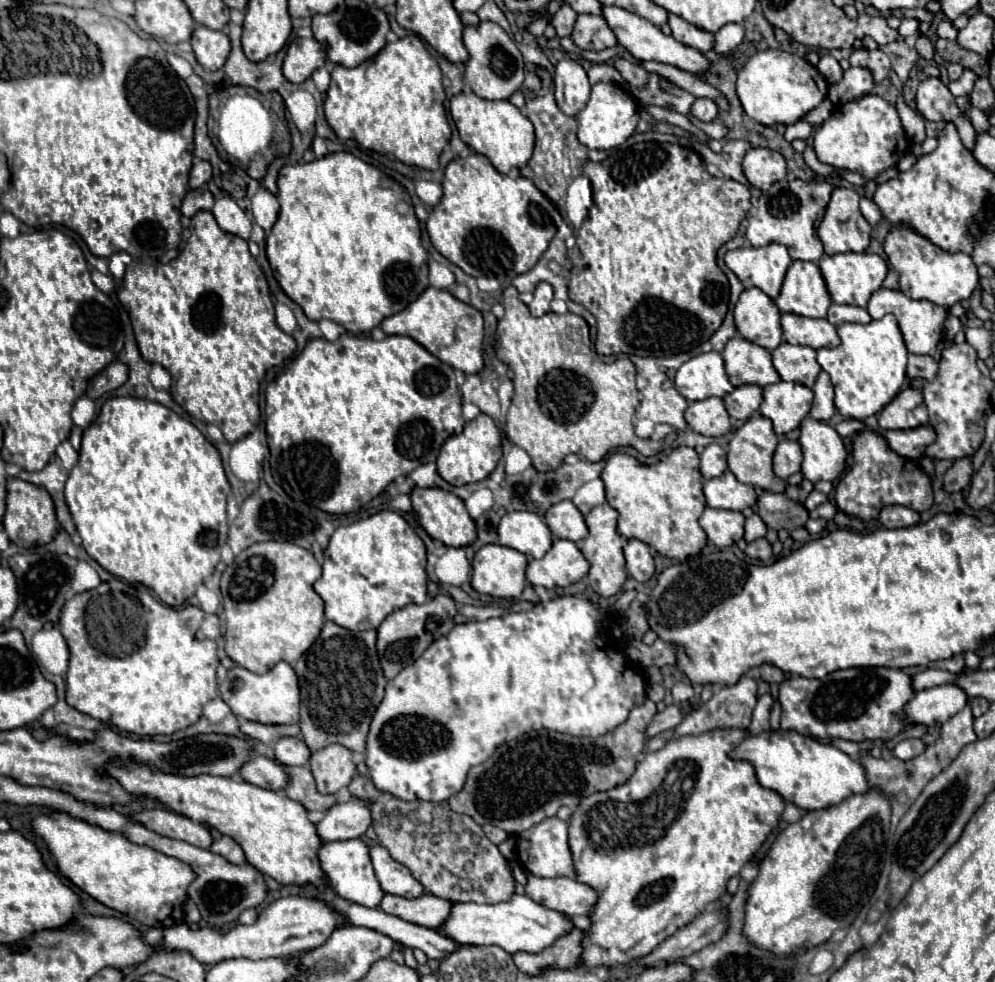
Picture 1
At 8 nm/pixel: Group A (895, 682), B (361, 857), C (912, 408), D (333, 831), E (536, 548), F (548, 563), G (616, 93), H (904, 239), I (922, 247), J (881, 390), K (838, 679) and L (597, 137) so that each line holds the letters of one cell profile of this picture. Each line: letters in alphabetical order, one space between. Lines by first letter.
A K
B
C
D
E
F
G L
H I
J

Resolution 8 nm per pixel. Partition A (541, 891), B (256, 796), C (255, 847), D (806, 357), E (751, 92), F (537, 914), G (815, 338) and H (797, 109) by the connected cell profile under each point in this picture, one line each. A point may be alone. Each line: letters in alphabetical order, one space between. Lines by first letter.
A
B C
D
E H
F
G

